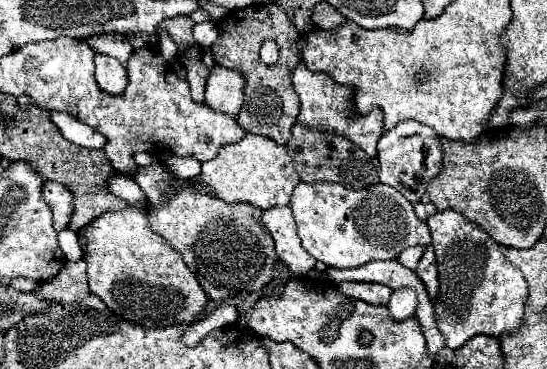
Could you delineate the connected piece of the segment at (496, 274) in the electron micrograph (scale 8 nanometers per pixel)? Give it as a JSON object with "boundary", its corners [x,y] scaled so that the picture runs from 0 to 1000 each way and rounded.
{"boundary":[[[830,569],[797,575],[779,607],[790,634],[804,759],[793,856],[804,905],[815,916],[815,938],[837,949],[863,911],[914,911],[943,894],[958,851],[965,775],[951,732],[921,699],[914,667]]]}

